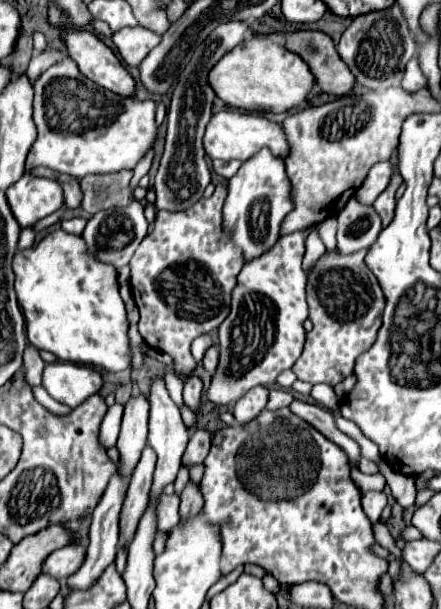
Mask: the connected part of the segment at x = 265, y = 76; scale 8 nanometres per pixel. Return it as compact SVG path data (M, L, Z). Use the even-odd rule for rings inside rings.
M266 37L244 39L240 47L236 47L216 63L216 67L208 75L208 81L218 99L222 99L226 105L256 113L290 111L308 101L316 83L304 59Z

